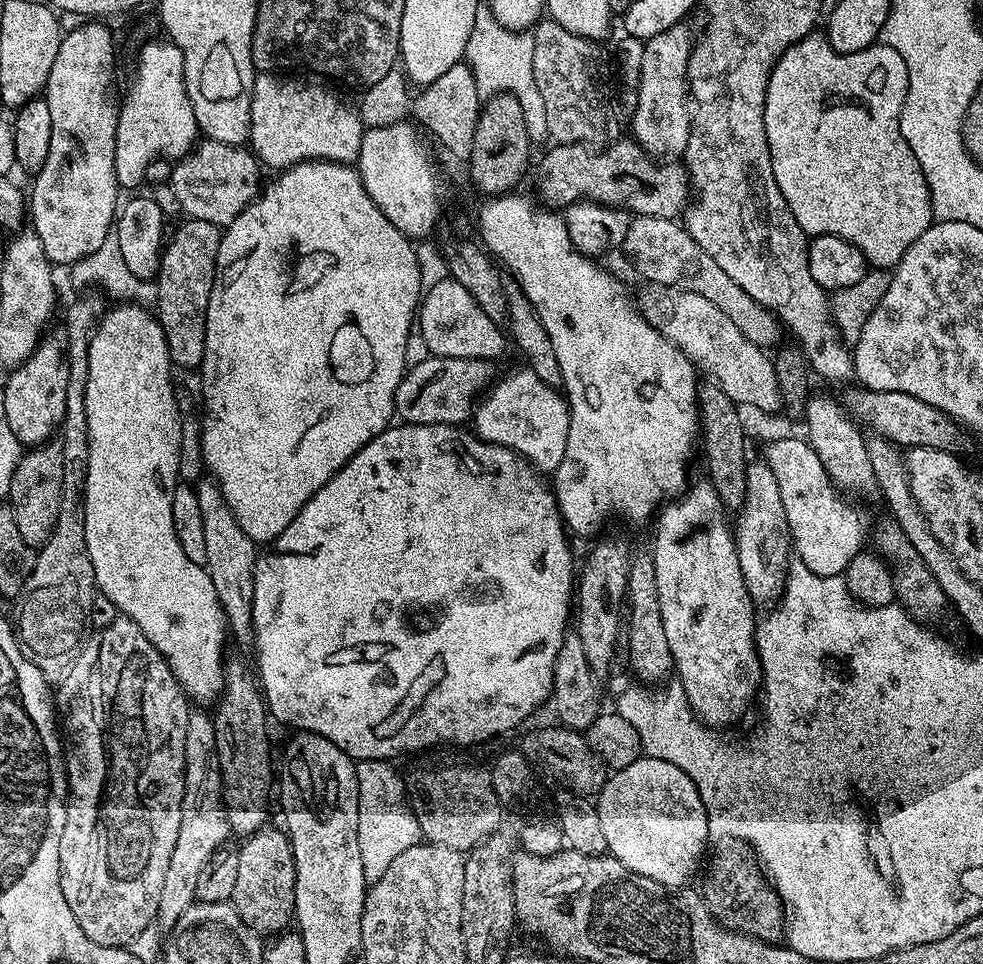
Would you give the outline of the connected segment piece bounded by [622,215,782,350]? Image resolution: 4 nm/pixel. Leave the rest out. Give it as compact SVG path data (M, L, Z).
M633 215L628 221L622 252L632 259L633 266L645 276L645 281L673 284L676 288L688 288L694 294L702 294L702 298L710 298L710 302L714 302L714 306L718 306L718 310L722 310L722 314L726 314L726 318L730 318L730 322L734 322L734 326L738 326L738 330L759 348L768 350L771 344L781 343L779 319L754 302L754 298L750 298L750 294L746 294L746 290L742 290L742 286L738 286L738 282L734 282L734 278L730 278L730 274L726 274L726 270L722 270L722 266L694 242L694 238L690 238L683 223Z

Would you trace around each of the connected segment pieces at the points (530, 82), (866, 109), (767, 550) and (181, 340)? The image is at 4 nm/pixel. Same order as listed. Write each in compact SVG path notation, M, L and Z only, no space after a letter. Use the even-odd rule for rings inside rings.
M482 6L472 23L470 38L464 47L464 60L473 71L481 97L496 96L499 92L510 93L518 98L518 106L522 106L522 118L526 122L529 141L549 139L546 109L542 94L538 94L538 82L534 82L534 38L531 31L515 32L502 26L502 22L492 16L492 11Z
M813 34L802 38L794 46L790 46L778 58L774 70L770 74L770 82L766 86L766 106L764 107L764 125L766 126L766 142L770 146L770 162L774 166L774 182L778 182L778 190L782 198L786 198L786 206L794 214L798 226L814 236L837 236L862 250L869 265L876 270L891 270L896 263L922 238L924 231L934 223L932 215L932 203L928 193L928 183L918 166L918 158L914 158L914 150L902 138L900 129L900 115L902 114L902 102L906 98L908 89L908 71L906 62L898 50L894 50L889 44L877 42L866 50L858 50L854 54L842 54L830 46L827 35Z
M756 458L749 463L746 470L746 498L738 509L737 520L734 520L734 535L736 538L736 553L738 562L742 566L742 578L746 582L746 590L750 594L753 605L775 605L784 593L784 583L788 580L788 566L794 556L792 535L786 522L786 506L782 506L782 493L778 490L778 482L774 479L774 472L763 459Z
M185 219L177 227L174 242L165 244L160 254L160 271L156 273L158 298L154 315L164 327L168 349L177 369L199 369L206 334L206 306L216 277L216 259L222 235L221 225L214 222Z

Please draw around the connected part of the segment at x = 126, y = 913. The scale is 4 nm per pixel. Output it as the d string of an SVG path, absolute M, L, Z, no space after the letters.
M120 614L114 622L110 622L108 628L93 631L89 635L78 658L70 666L63 680L59 681L58 708L62 713L62 728L66 733L66 771L70 793L66 810L66 826L62 826L62 842L58 846L62 894L66 894L66 902L70 910L74 910L74 918L78 918L78 926L82 926L86 938L107 948L123 948L131 945L132 940L138 938L138 934L142 934L142 930L153 927L158 910L158 898L162 894L166 869L170 863L170 853L174 851L174 842L178 842L178 826L182 822L186 722L190 711L190 701L177 682L176 675L170 670L166 658L152 645L150 638L142 634L138 622Z

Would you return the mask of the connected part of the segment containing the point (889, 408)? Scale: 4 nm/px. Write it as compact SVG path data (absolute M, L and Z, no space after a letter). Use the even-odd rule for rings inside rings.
M863 386L855 387L842 400L848 415L869 433L882 436L904 450L918 446L930 446L938 450L955 449L954 446L962 435L960 425L942 410L930 406L930 402L922 402L922 398L914 398L901 392L879 392Z

